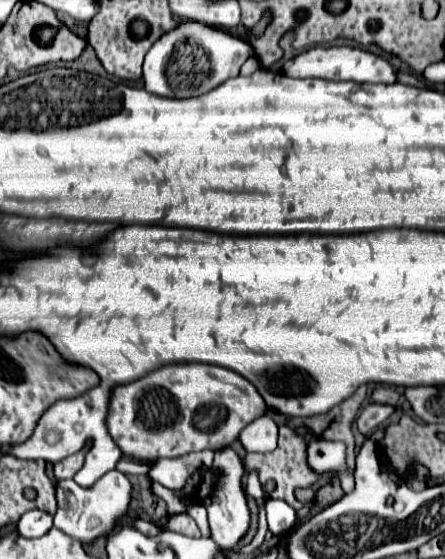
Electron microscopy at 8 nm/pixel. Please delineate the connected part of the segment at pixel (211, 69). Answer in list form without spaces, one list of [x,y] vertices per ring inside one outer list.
[[[183,23],[177,29],[161,35],[149,49],[143,63],[145,89],[161,97],[197,97],[223,81],[237,77],[239,67],[253,55],[251,47],[233,35],[201,23]]]

